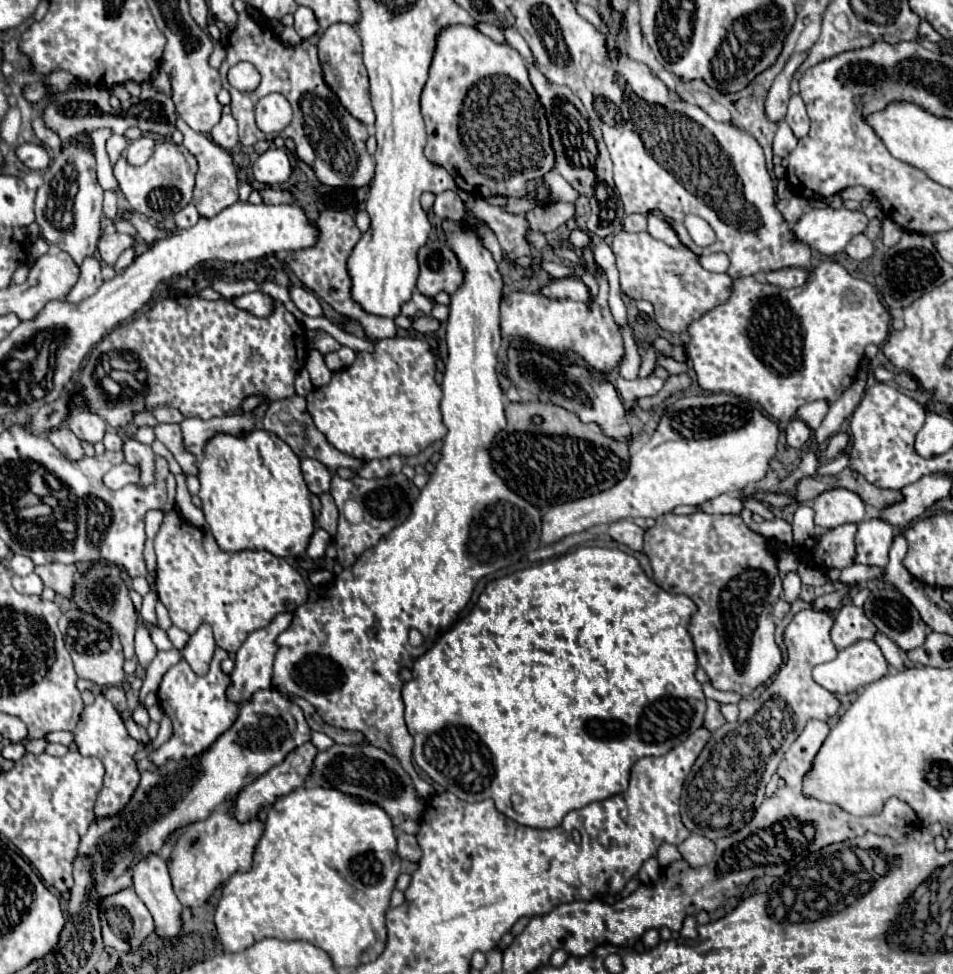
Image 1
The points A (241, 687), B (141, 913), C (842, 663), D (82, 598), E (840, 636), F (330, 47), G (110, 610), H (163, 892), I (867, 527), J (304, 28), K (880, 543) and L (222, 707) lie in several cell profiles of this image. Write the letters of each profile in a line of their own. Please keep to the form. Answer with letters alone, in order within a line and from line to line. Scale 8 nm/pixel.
A
B
C
D G
E
F
H
I K
J
L

